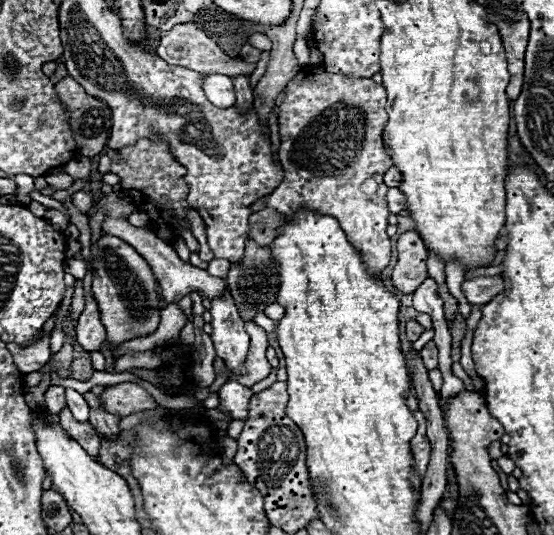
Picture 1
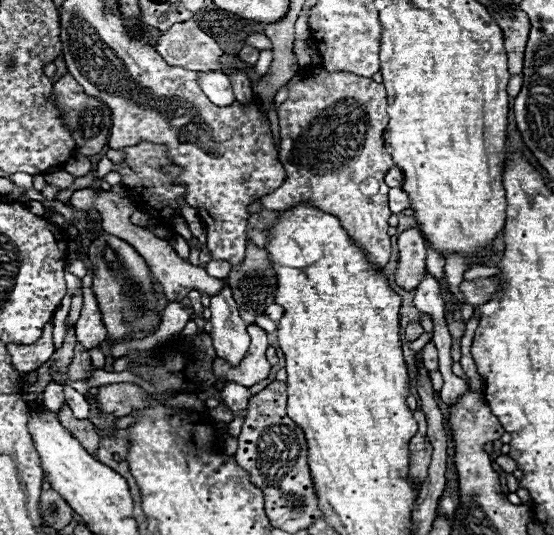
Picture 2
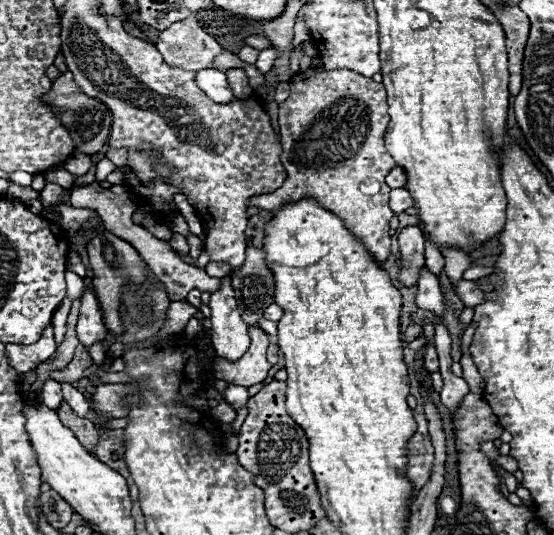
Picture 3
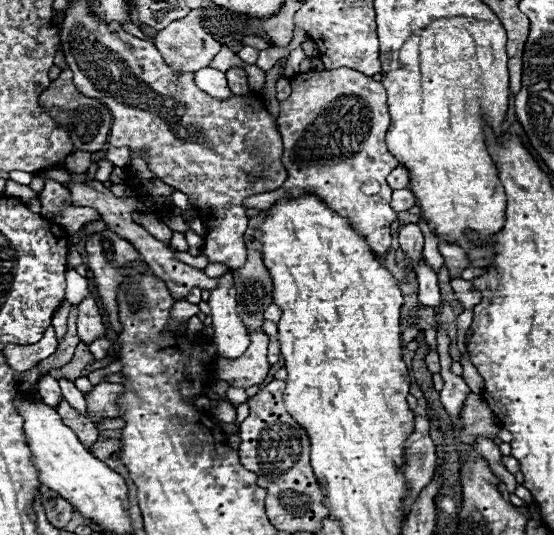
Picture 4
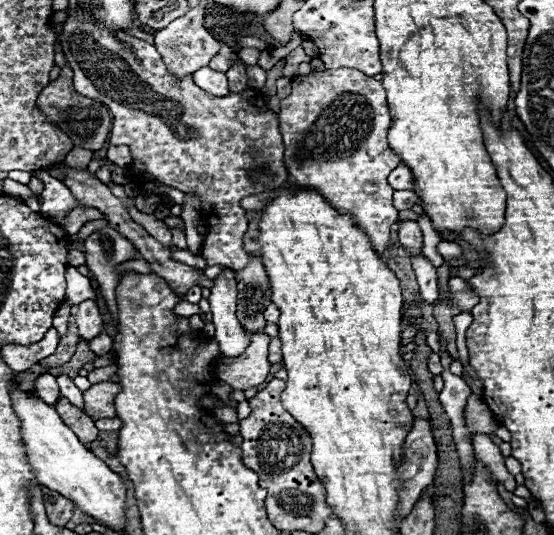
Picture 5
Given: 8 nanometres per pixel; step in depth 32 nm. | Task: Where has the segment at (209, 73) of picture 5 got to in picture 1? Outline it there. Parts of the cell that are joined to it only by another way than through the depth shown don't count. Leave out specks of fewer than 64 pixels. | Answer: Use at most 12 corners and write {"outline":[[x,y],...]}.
{"outline":[[224,74],[204,76],[204,92],[218,108],[234,106],[234,82]]}

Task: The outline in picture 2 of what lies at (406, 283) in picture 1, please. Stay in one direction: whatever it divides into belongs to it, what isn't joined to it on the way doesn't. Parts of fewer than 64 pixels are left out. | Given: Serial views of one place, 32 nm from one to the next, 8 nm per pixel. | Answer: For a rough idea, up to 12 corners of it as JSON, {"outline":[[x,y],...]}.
{"outline":[[418,228],[398,236],[394,282],[414,290],[426,276],[426,240]]}

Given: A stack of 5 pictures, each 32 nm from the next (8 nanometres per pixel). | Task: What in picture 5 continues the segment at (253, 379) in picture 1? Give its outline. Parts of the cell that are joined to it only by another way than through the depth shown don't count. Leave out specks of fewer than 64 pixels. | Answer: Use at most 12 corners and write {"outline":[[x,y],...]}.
{"outline":[[264,332],[250,334],[242,356],[222,357],[218,378],[242,390],[260,386],[270,372]]}

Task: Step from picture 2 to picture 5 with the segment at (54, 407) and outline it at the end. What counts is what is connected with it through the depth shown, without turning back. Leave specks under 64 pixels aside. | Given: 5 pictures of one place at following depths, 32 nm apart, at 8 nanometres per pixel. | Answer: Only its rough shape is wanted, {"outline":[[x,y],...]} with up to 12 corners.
{"outline":[[40,374],[36,394],[50,406],[60,398],[52,374]]}

